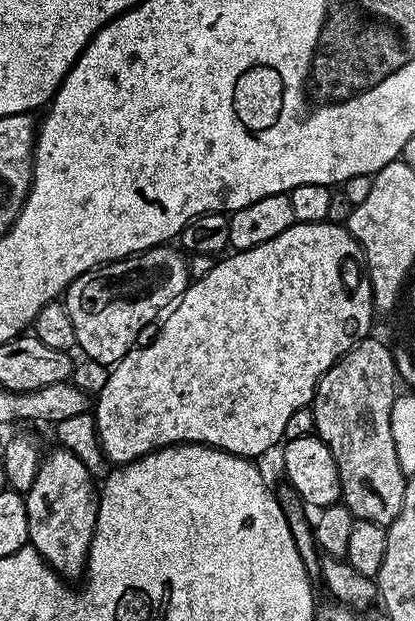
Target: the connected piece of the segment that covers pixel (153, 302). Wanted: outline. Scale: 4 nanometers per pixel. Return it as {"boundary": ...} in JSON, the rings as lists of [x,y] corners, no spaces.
{"boundary":[[[171,244],[154,246],[116,262],[106,262],[103,266],[95,266],[89,272],[77,276],[77,280],[73,280],[65,291],[65,305],[69,312],[69,320],[73,320],[73,332],[78,349],[83,349],[82,353],[86,357],[101,363],[102,366],[114,366],[140,341],[139,333],[151,321],[154,323],[168,307],[179,301],[188,285],[187,258],[182,249]]]}

